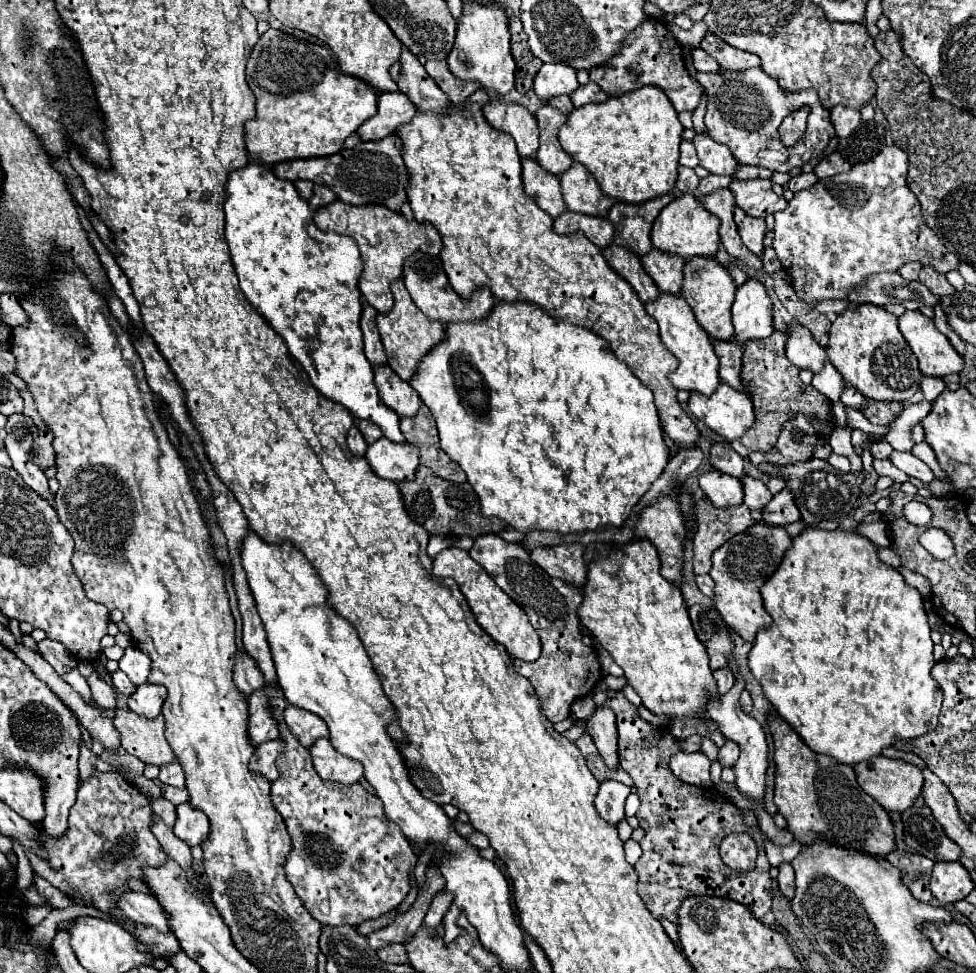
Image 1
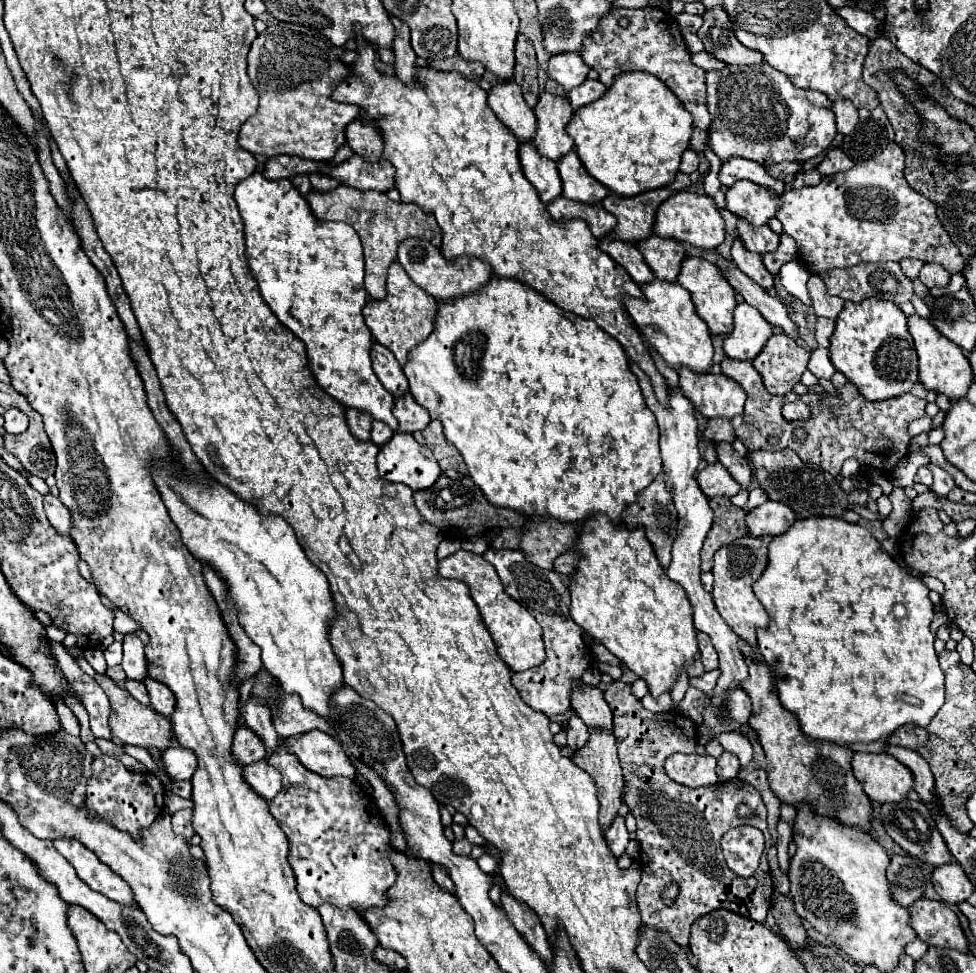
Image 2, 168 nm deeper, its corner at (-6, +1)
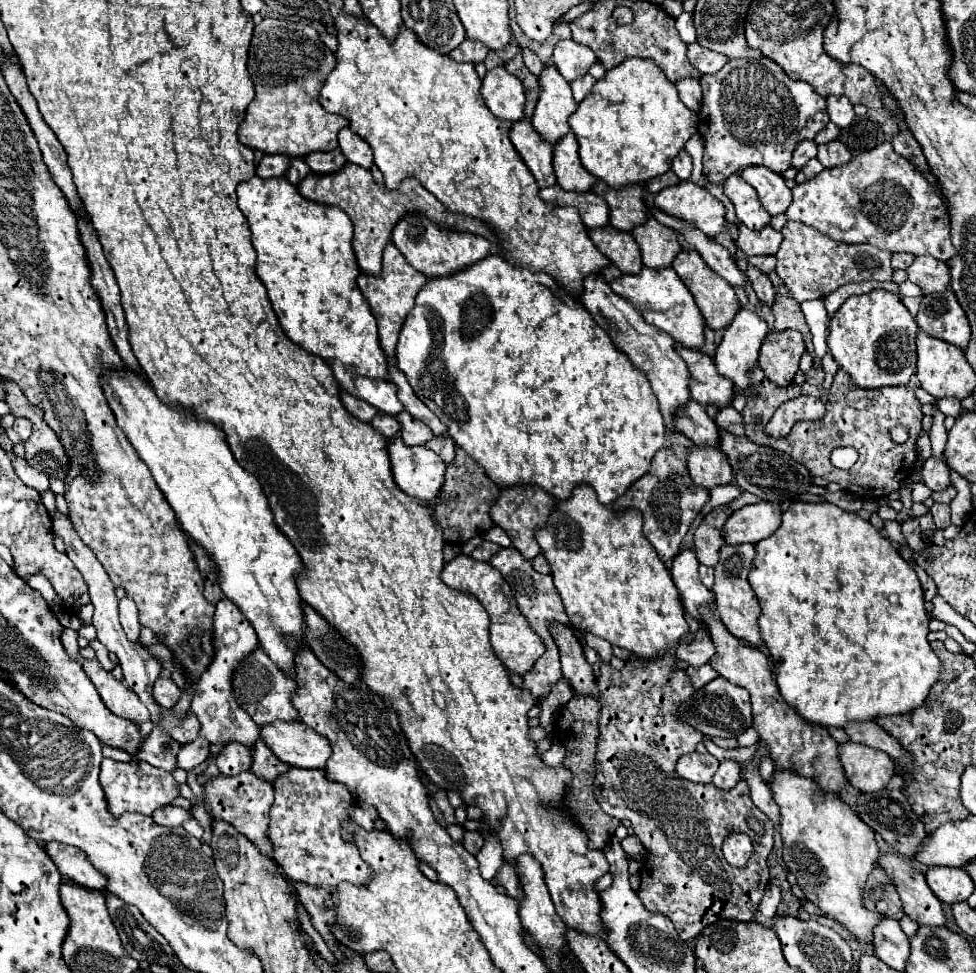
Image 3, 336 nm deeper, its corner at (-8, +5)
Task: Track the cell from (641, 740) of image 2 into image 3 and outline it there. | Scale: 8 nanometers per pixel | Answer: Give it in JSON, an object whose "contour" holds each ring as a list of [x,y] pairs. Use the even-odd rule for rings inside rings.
{"contour":[[[665,654],[665,658],[657,658],[657,662],[641,662],[641,658],[635,658],[627,660],[623,670],[613,670],[611,666],[603,664],[601,674],[597,676],[597,684],[601,690],[601,740],[597,750],[595,794],[607,814],[631,822],[635,836],[647,850],[639,872],[641,886],[637,890],[643,906],[651,912],[669,916],[681,940],[685,942],[697,938],[701,930],[717,922],[717,918],[751,922],[769,886],[767,856],[773,848],[773,824],[753,804],[745,780],[739,780],[733,790],[719,790],[715,784],[693,784],[677,776],[677,758],[695,752],[703,738],[699,730],[677,716],[677,712],[683,708],[683,698],[691,698],[695,692],[685,670],[675,670],[675,658],[669,654]],[[749,816],[755,816],[765,824],[765,834],[757,834],[749,828]],[[731,832],[745,832],[753,838],[755,852],[749,860],[749,868],[733,868],[725,862],[721,854],[721,842]],[[667,884],[673,886],[671,894],[665,892]]]}

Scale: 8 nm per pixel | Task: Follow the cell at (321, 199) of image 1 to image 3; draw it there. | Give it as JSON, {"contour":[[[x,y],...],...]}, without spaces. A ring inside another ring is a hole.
{"contour":[[[335,148],[331,152],[313,152],[305,156],[305,162],[311,166],[315,174],[333,174],[345,166],[345,156],[341,148]]]}

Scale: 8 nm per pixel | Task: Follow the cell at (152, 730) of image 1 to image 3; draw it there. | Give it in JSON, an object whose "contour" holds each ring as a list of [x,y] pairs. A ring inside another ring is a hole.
{"contour":[[[85,660],[83,670],[89,676],[89,680],[93,682],[93,686],[97,688],[105,706],[113,714],[127,718],[135,724],[143,724],[143,722],[151,720],[147,706],[137,698],[137,694],[133,694],[133,690],[129,690],[123,682],[115,680],[111,676],[111,672],[103,670],[97,660]]]}

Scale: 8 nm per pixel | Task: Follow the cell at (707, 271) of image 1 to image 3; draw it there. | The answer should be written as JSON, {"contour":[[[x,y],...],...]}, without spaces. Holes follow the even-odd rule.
{"contour":[[[695,250],[679,252],[677,258],[673,260],[673,270],[679,274],[683,284],[691,290],[691,294],[705,318],[705,324],[713,330],[723,330],[725,326],[729,326],[729,322],[735,318],[737,310],[741,308],[739,300],[735,296],[735,288],[729,286],[729,282],[725,282],[721,276],[713,274],[713,270],[709,270],[709,266],[705,266],[703,258]]]}

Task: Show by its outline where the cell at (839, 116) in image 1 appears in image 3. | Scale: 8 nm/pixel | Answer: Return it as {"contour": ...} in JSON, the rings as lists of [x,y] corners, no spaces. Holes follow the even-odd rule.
{"contour":[[[829,96],[827,98],[827,112],[829,112],[831,122],[837,124],[839,128],[847,128],[855,118],[853,104],[845,96]]]}

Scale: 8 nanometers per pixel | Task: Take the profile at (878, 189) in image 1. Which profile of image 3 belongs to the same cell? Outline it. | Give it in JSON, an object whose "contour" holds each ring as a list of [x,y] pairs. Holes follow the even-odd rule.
{"contour":[[[891,142],[853,156],[853,160],[841,168],[827,168],[817,178],[797,184],[793,190],[793,202],[787,208],[787,220],[795,220],[817,228],[821,234],[843,244],[871,244],[889,252],[909,252],[913,256],[933,256],[941,262],[949,262],[957,252],[951,244],[949,214],[943,196],[923,178],[923,174],[901,158]]]}

